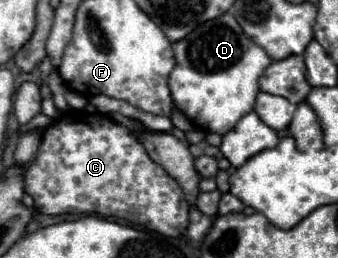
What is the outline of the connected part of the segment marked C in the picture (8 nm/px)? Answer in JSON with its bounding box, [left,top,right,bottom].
[24,111,190,237]

